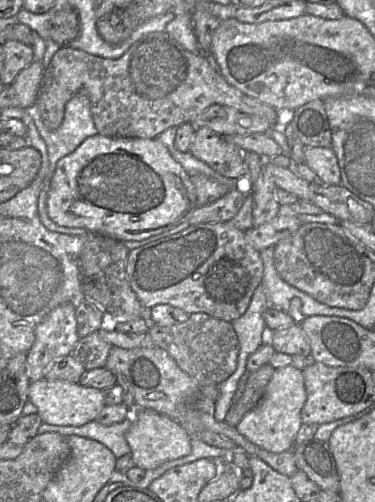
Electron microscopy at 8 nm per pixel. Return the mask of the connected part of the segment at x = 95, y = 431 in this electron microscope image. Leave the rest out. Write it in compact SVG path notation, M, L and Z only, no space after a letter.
M133 413L123 421L111 425L103 425L93 420L81 426L58 426L43 423L38 433L57 432L66 437L70 435L81 436L96 440L105 445L116 458L130 453L130 447L125 439L125 434L133 422Z

